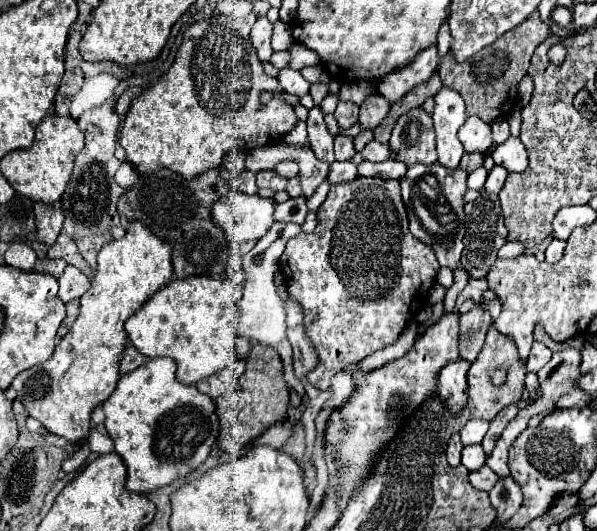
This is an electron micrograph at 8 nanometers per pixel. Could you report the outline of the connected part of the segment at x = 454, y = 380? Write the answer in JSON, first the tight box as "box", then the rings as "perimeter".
{"box":[436,360,470,412],"perimeter":[[[454,360],[448,362],[436,378],[436,390],[442,396],[442,400],[446,400],[446,406],[452,412],[462,410],[462,404],[466,404],[466,372],[470,368],[468,360]]]}

